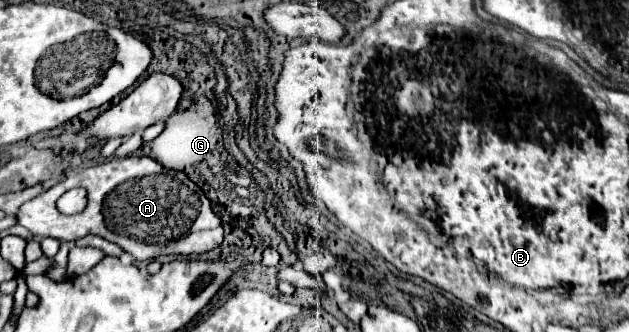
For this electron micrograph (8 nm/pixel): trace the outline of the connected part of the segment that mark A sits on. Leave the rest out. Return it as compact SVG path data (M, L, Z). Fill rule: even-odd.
M126 156L126 158L114 158L110 162L102 162L90 168L82 168L76 172L70 172L62 182L52 186L50 190L42 192L40 196L24 202L20 206L20 212L16 214L18 224L28 228L34 236L44 238L52 236L58 240L74 242L76 238L98 234L114 244L118 244L124 252L132 254L136 260L156 260L160 256L196 256L214 250L222 244L222 224L218 216L210 208L210 200L204 196L204 192L188 178L184 172L178 170L166 170L156 160L148 156ZM70 188L86 188L88 204L82 212L66 216L56 208L56 200L68 192Z

